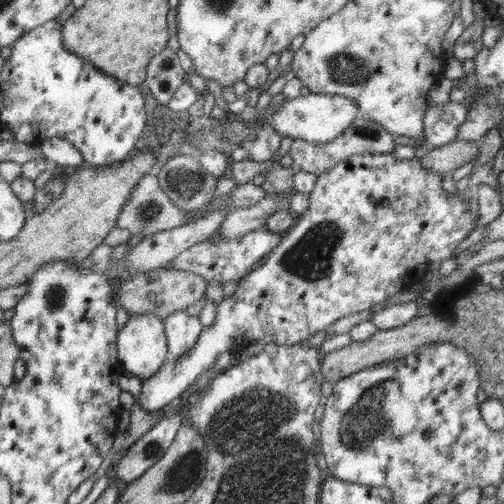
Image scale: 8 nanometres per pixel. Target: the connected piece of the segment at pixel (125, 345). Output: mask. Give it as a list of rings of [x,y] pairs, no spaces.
[[[137,314],[131,316],[117,334],[117,357],[124,370],[142,380],[152,376],[169,359],[168,343],[162,318],[155,314]]]

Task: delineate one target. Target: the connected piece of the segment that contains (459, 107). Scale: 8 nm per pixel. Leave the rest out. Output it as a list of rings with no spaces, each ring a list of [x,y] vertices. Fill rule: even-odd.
[[[451,101],[428,107],[423,120],[428,150],[453,142],[467,118],[468,111],[467,104]]]

